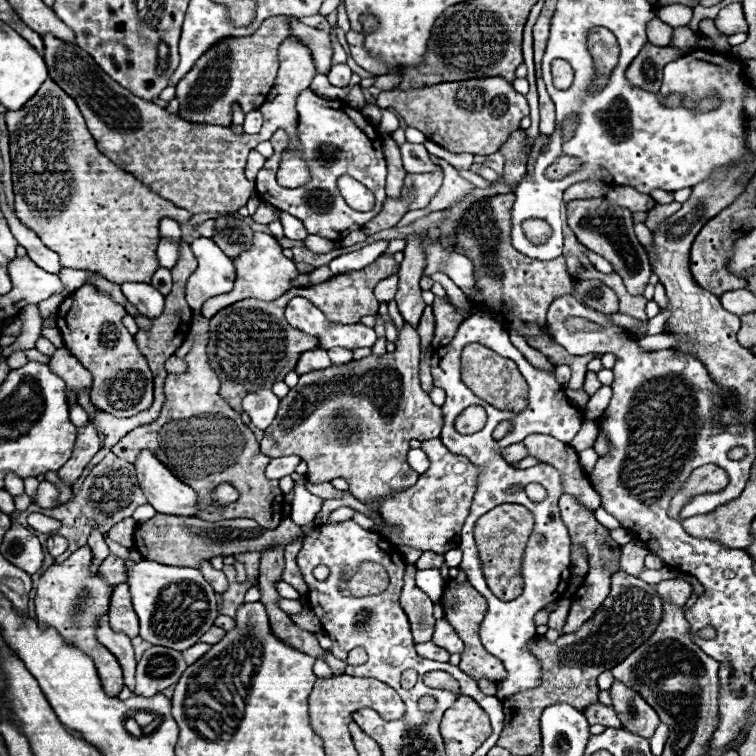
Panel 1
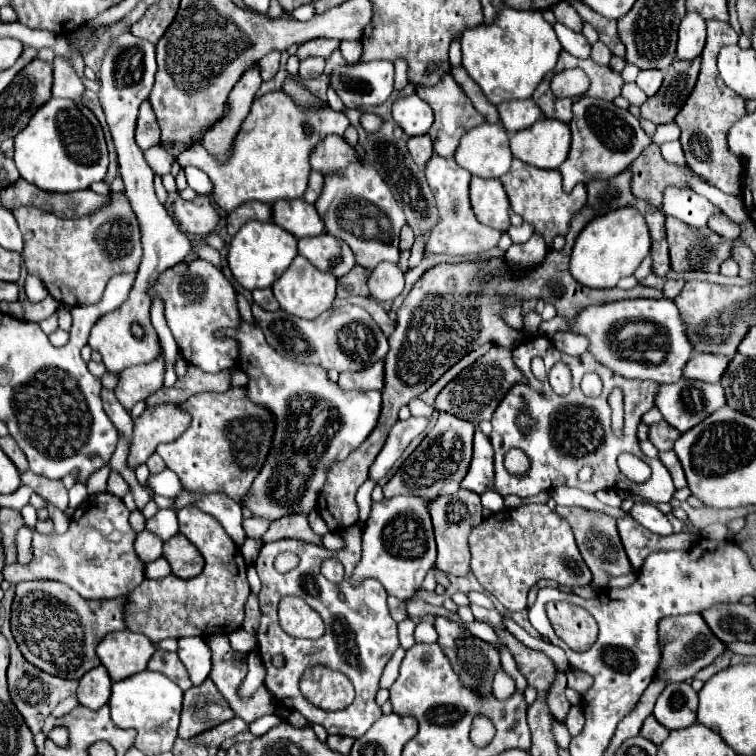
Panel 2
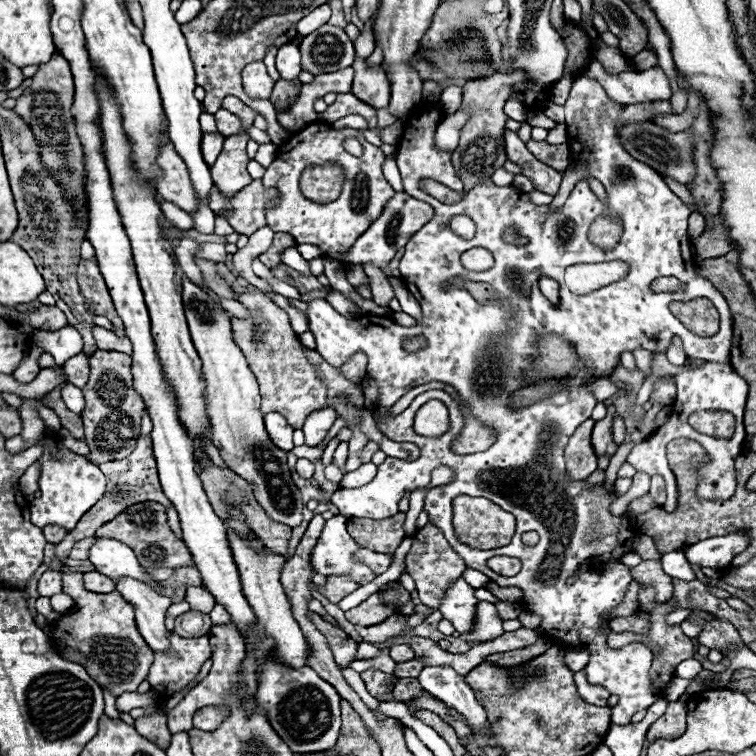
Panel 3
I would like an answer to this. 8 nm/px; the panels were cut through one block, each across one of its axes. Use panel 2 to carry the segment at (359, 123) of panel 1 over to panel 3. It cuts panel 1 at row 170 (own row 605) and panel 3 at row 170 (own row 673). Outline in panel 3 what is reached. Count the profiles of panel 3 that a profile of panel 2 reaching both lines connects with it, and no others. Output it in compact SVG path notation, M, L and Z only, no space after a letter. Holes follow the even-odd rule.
M326 122L308 124L304 130L292 134L290 140L280 146L278 156L266 168L266 174L262 178L264 188L272 186L278 188L278 200L266 212L268 226L274 228L274 232L292 234L298 244L302 242L302 244L320 246L322 250L326 250L326 256L336 256L336 254L340 256L342 252L346 252L346 248L350 248L350 244L354 244L358 236L362 236L362 232L366 232L366 228L370 228L370 224L382 214L386 202L396 194L382 174L384 158L386 158L384 152L378 146L370 144L356 128L338 130ZM346 136L356 136L364 146L364 154L360 158L344 150L342 142ZM326 162L332 162L342 168L344 186L336 200L328 204L318 204L302 196L300 174L310 164L326 164Z

